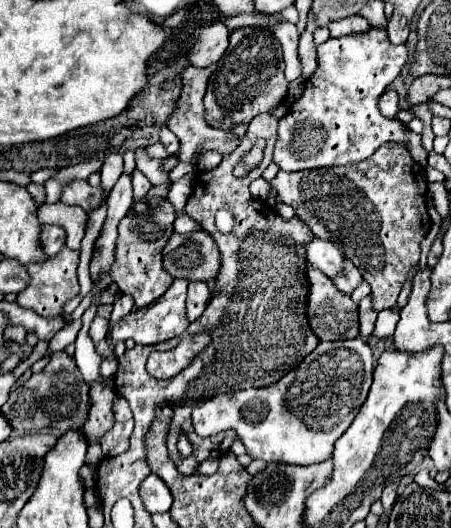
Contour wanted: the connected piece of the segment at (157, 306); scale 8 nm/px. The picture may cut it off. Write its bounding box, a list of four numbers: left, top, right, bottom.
[109,277,189,345]

